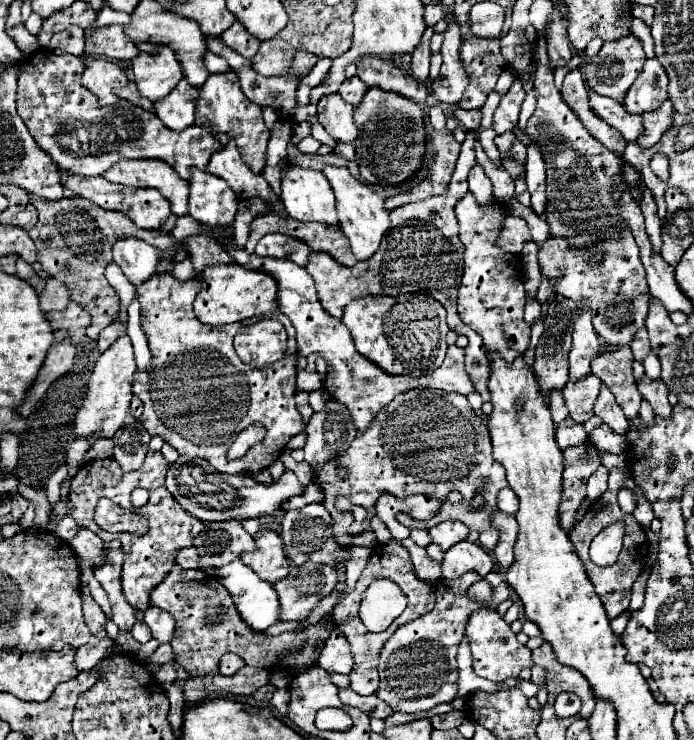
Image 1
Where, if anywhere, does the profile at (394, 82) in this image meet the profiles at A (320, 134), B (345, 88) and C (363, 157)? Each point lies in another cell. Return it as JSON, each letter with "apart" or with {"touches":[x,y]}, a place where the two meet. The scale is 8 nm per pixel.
{"A":"apart","B":{"touches":[362,80]},"C":{"touches":[397,92]}}

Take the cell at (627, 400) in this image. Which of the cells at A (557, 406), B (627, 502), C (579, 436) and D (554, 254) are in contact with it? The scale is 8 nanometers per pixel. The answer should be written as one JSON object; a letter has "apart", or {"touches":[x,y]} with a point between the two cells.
{"A":"apart","B":"apart","C":"apart","D":{"touches":[617,347]}}

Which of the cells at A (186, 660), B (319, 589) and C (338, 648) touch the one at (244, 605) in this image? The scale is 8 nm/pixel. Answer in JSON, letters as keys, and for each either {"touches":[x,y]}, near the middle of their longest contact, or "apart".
{"A":{"touches":[236,606]},"B":{"touches":[278,600]},"C":"apart"}

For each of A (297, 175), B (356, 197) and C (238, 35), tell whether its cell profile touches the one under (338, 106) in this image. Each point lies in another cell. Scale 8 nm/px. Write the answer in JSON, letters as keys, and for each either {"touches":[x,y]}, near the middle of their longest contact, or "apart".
{"A":"apart","B":"apart","C":"apart"}

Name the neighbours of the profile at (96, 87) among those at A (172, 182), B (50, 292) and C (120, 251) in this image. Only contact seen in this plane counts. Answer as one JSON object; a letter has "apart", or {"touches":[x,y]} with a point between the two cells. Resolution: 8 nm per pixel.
{"A":"apart","B":"apart","C":"apart"}

